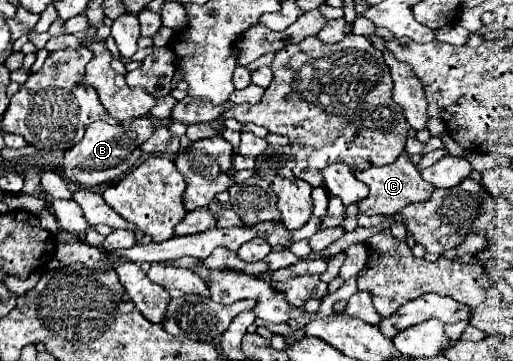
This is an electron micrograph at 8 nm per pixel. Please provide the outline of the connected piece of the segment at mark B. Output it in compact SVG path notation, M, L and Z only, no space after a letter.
M134 118L120 126L112 126L108 122L90 124L86 128L84 138L64 154L64 164L62 164L64 178L86 188L96 188L104 182L120 180L126 172L130 172L130 168L138 164L142 156L140 146L144 140L148 140L152 130L154 130L152 118Z

